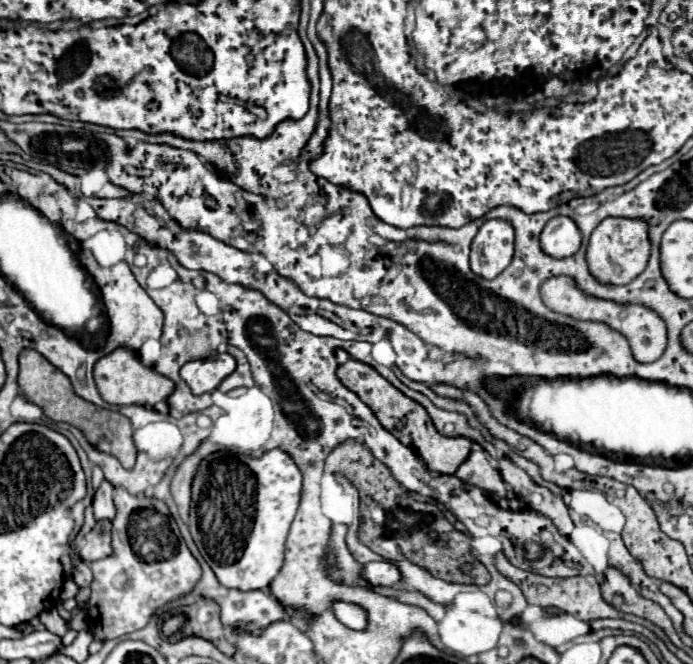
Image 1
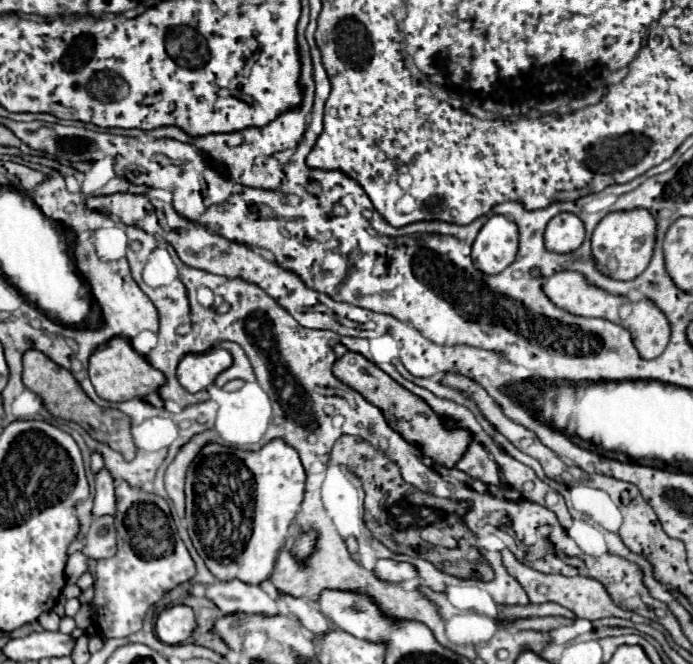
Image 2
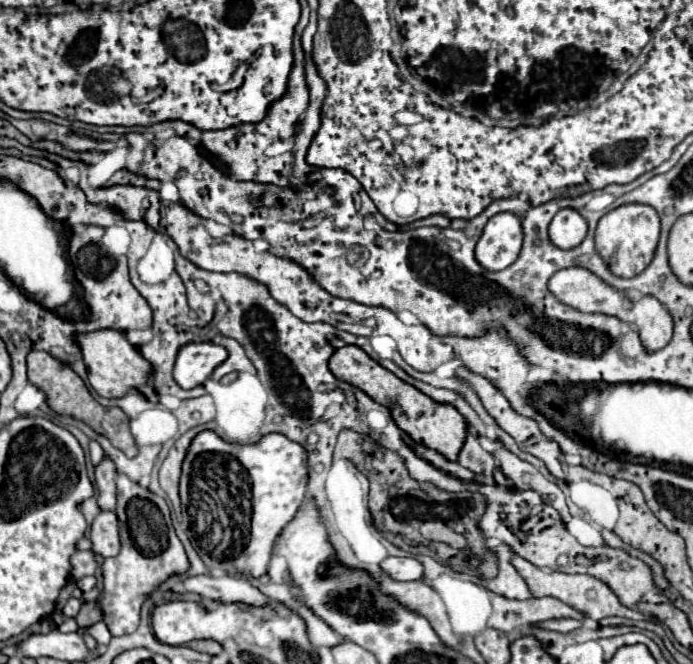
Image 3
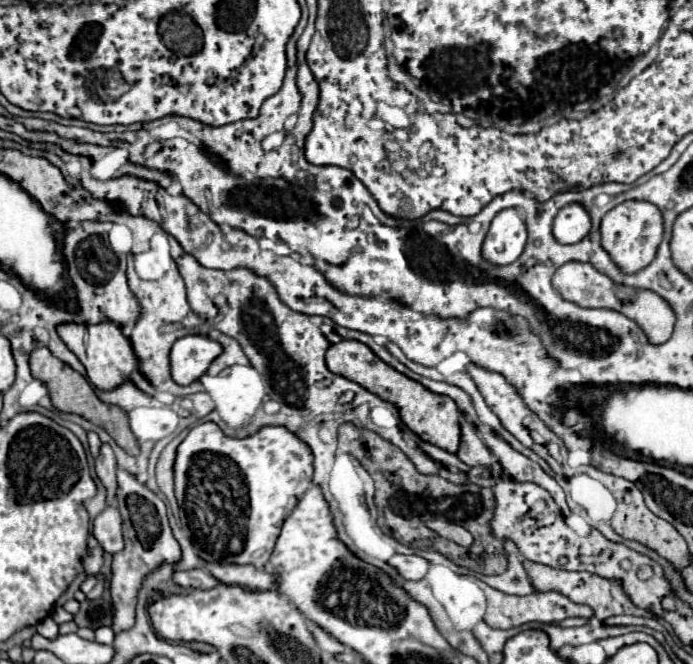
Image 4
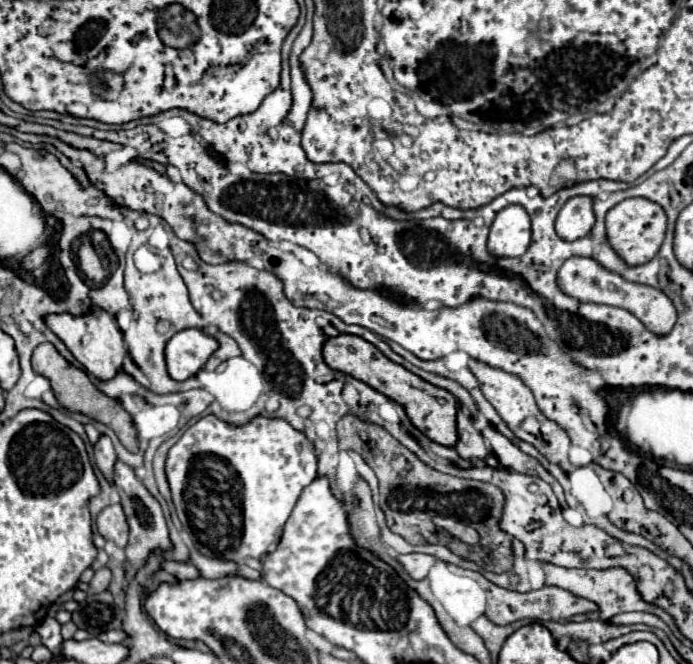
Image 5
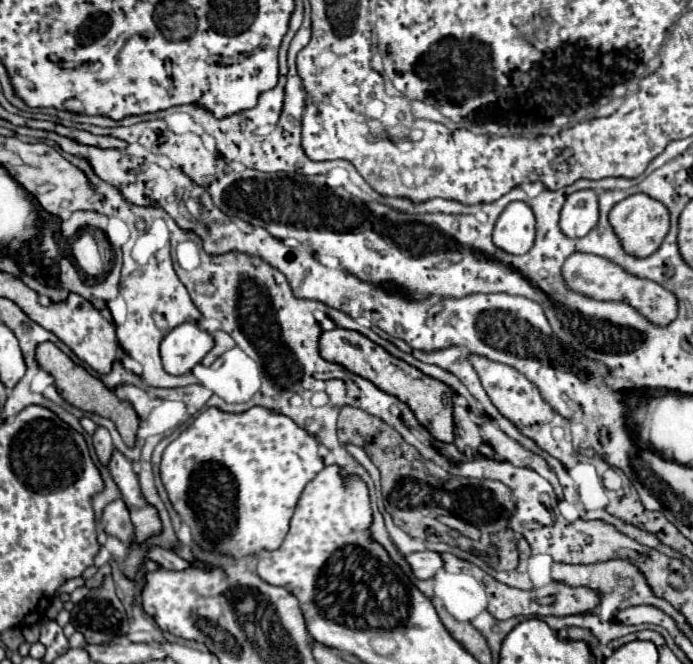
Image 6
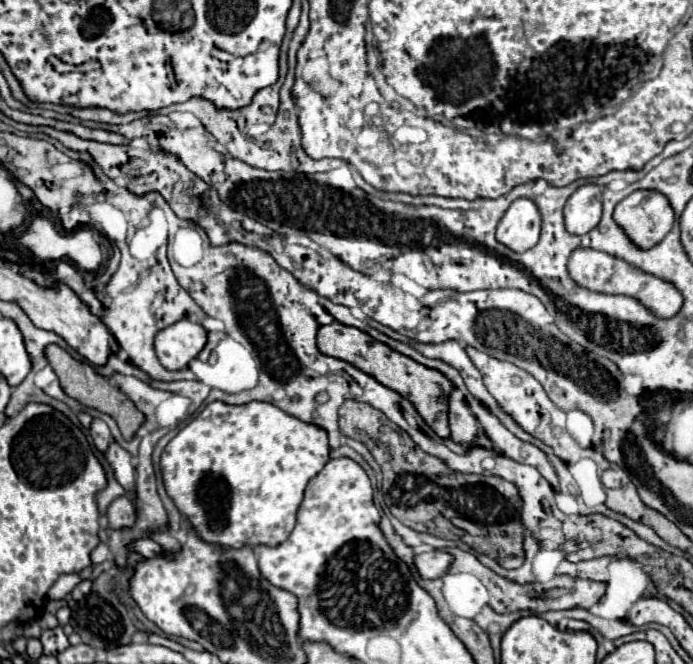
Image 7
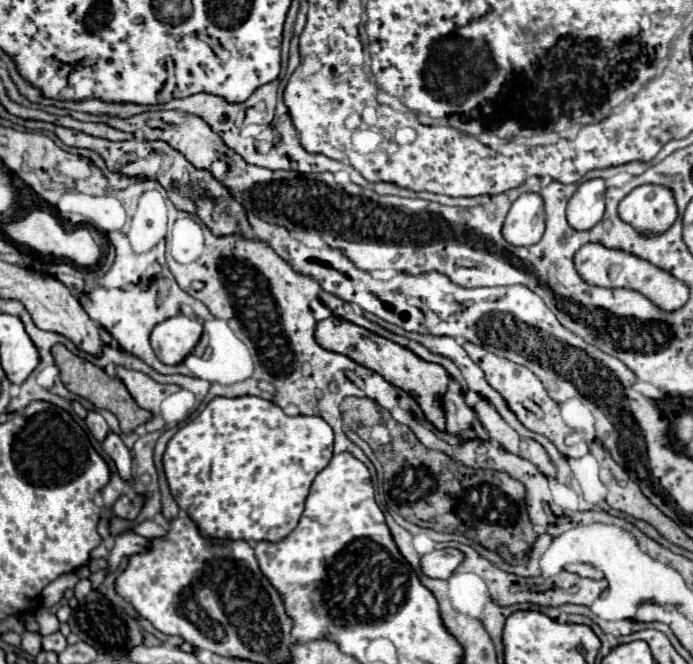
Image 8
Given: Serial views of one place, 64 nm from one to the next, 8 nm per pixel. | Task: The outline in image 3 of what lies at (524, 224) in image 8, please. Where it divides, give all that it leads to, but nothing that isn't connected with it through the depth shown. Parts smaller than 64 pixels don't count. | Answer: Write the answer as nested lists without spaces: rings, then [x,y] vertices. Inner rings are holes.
[[[500,212],[492,216],[484,228],[476,246],[476,260],[486,270],[504,270],[518,258],[522,238],[520,218],[512,212]]]

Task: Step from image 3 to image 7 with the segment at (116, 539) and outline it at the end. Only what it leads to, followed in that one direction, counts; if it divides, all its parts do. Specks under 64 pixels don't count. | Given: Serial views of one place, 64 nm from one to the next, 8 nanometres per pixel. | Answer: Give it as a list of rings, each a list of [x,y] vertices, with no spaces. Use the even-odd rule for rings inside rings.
[[[120,496],[110,504],[110,508],[108,508],[110,528],[132,526],[134,520],[136,520],[136,506],[128,496]]]

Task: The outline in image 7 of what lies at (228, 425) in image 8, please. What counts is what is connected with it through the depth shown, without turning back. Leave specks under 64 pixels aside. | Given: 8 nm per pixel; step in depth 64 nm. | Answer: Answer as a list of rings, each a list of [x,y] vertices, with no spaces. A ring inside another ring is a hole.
[[[252,400],[242,406],[210,402],[192,422],[188,422],[162,452],[162,478],[168,496],[176,508],[192,522],[196,534],[210,544],[220,546],[278,546],[296,524],[296,512],[302,504],[306,484],[330,460],[328,432],[316,424],[302,422],[270,402]]]

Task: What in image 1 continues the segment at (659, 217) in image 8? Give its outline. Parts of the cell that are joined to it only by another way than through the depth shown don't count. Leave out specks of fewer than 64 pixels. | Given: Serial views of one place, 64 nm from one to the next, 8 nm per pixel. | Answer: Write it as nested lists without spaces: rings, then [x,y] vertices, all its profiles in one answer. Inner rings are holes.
[[[608,216],[606,220],[602,220],[592,236],[590,236],[590,244],[588,244],[588,266],[590,272],[606,284],[628,284],[632,282],[636,276],[640,276],[648,264],[650,258],[650,238],[648,238],[648,222],[640,220],[640,218],[614,218]]]

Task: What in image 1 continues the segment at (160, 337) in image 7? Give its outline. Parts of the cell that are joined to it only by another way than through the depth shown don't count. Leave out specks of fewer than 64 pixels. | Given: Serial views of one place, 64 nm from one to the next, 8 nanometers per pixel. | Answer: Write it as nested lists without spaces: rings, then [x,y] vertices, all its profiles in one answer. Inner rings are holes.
[[[216,354],[204,360],[190,360],[180,368],[180,378],[190,386],[192,394],[204,394],[218,388],[218,384],[232,374],[236,368],[236,360],[228,354]]]

